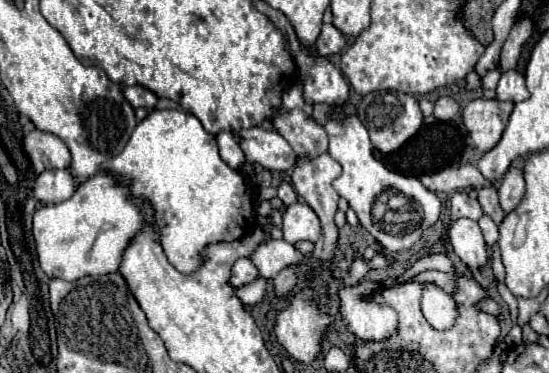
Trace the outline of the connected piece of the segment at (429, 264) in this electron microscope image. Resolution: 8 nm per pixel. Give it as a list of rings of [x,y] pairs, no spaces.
[[[444,254],[424,256],[417,260],[408,270],[398,277],[399,283],[409,281],[415,275],[427,271],[437,270],[444,273],[453,273],[456,270],[454,263]]]

